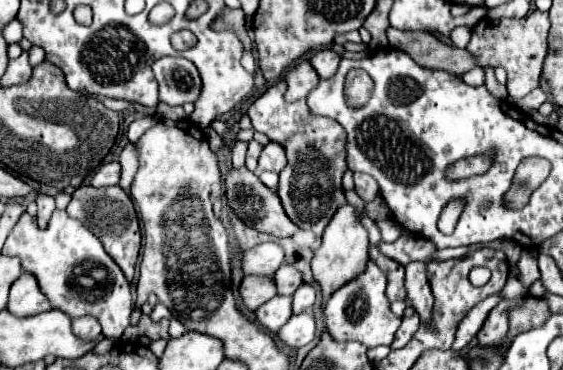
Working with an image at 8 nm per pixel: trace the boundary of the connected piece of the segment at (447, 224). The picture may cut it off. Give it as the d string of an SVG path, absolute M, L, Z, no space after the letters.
M450 201L450 203L448 203L448 207L446 207L446 209L442 211L442 215L440 215L440 221L438 221L438 229L440 229L442 233L450 235L450 233L454 231L456 223L458 223L458 217L460 217L462 209L464 209L462 201Z

